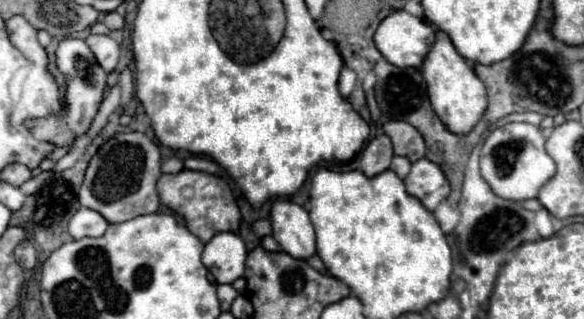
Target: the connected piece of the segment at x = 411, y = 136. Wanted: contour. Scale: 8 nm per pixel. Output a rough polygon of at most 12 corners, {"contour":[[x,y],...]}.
{"contour":[[404,121],[384,123],[394,155],[422,159],[422,135]]}

